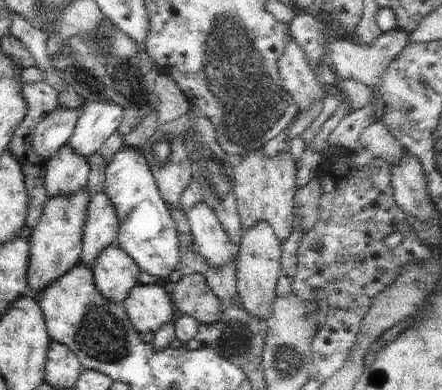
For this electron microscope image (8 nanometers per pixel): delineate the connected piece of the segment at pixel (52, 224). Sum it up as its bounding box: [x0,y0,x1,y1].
[27,187,91,300]

